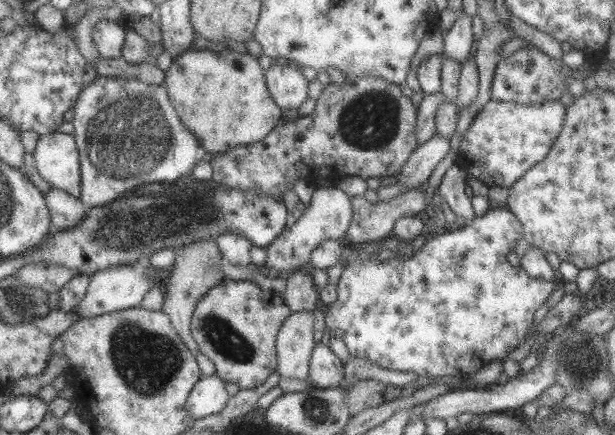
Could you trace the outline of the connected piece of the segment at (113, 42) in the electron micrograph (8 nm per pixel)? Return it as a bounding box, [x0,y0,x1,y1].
[93,20,126,58]

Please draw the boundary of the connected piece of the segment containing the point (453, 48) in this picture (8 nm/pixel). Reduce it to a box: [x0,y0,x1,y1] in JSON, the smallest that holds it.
[443,12,474,62]

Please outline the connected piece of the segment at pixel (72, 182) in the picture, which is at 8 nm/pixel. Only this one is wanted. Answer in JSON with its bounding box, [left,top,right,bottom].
[33,133,81,198]

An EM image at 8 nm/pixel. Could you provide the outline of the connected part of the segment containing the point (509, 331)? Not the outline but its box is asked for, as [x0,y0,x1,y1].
[324,208,557,378]

